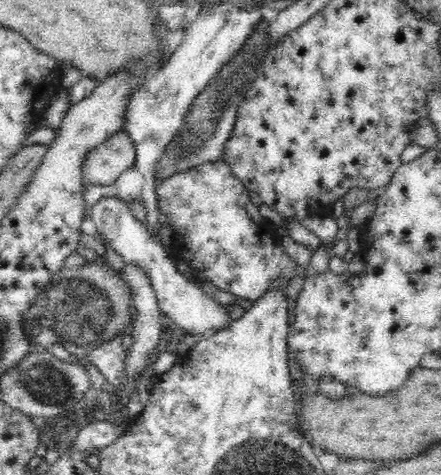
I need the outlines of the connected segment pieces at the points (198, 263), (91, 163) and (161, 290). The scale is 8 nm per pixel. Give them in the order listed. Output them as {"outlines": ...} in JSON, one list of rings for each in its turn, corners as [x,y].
{"outlines":[[[[221,158],[196,168],[180,170],[172,174],[168,180],[158,183],[156,190],[159,212],[166,214],[169,228],[173,232],[172,248],[176,256],[182,262],[186,262],[192,273],[200,280],[212,283],[223,292],[230,292],[236,297],[254,302],[262,299],[273,285],[278,285],[278,289],[284,291],[290,281],[297,277],[296,261],[274,240],[274,224],[267,220],[260,223],[252,220],[246,211],[246,204],[250,204],[249,190],[234,176],[230,167]]],[[[122,130],[98,144],[86,154],[82,176],[86,184],[108,186],[135,162],[135,146],[130,135]]],[[[102,197],[90,209],[91,220],[106,242],[122,256],[124,262],[131,262],[146,273],[167,323],[176,324],[184,333],[197,336],[199,341],[232,324],[230,314],[204,292],[199,281],[193,283],[178,272],[176,264],[168,257],[162,243],[131,213],[127,201],[118,197]]]]}

